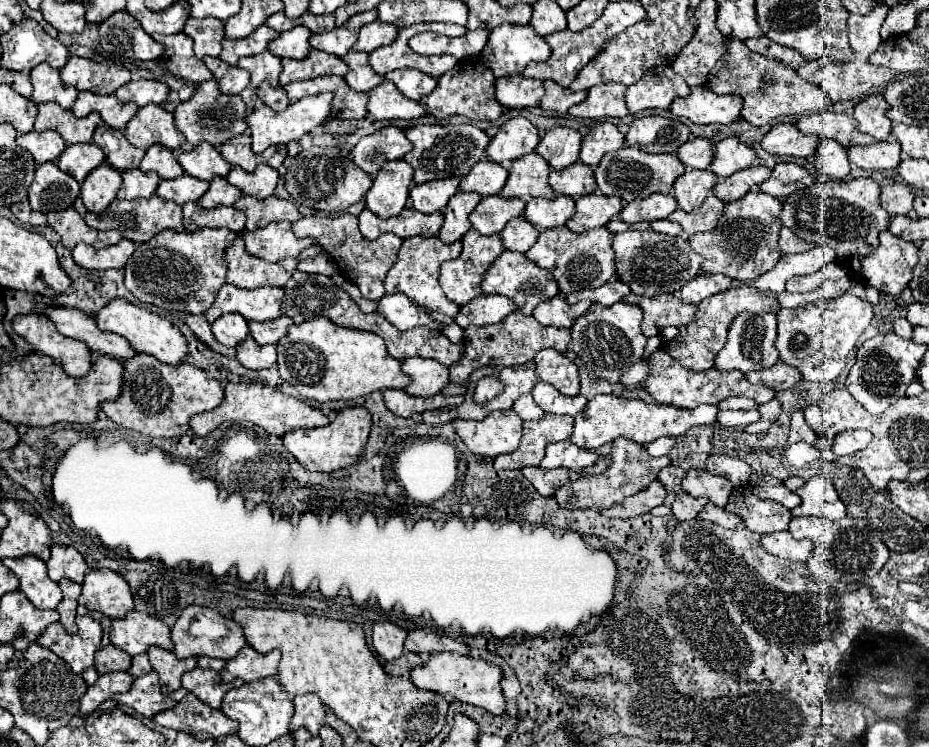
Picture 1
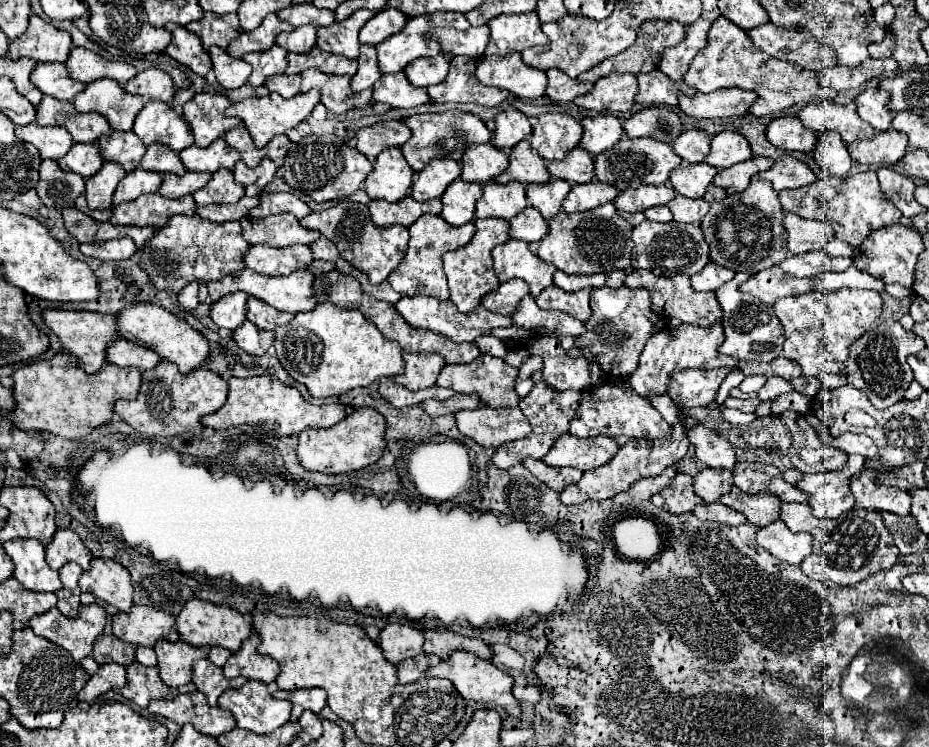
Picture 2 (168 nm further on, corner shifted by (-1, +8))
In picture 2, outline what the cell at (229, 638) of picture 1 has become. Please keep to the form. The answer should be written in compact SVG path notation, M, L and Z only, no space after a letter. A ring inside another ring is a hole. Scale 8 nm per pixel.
M193 598L179 612L175 630L179 632L179 638L183 642L189 642L193 646L221 646L221 648L235 652L235 650L239 650L241 642L253 632L253 624L251 624L249 616L239 614L237 610L233 610L229 606L217 606L217 604Z

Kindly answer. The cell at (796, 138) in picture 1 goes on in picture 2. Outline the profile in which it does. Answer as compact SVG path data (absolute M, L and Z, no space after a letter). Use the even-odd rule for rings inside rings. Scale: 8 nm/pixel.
M795 116L773 118L767 126L767 140L787 152L811 152L815 148L815 132L805 128Z

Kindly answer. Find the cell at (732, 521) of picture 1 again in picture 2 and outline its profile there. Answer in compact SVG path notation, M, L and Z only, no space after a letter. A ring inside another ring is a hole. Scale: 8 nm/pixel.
M715 502L715 504L697 504L693 514L697 518L701 518L701 520L715 520L715 522L729 524L729 526L737 526L737 524L745 522L743 514L737 514L729 506L723 506L721 502Z

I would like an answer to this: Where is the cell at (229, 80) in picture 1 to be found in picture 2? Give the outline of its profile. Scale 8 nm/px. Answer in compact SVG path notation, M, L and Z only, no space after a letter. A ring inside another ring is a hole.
M211 46L209 54L213 60L215 78L223 88L241 88L247 82L251 74L251 66L245 60L231 58L225 50L217 46Z

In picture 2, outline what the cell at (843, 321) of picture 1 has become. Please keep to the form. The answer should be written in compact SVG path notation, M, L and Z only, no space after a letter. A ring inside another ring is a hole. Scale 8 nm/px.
M841 288L829 294L807 292L789 296L773 304L777 318L785 328L783 356L797 362L803 376L819 376L823 372L841 372L849 346L881 316L883 300L875 290L849 290Z

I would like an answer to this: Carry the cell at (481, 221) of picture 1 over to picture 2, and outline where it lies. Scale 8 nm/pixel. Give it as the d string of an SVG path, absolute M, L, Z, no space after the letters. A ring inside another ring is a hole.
M487 182L483 186L483 196L477 202L475 216L477 218L509 220L509 218L517 216L525 206L527 206L525 184L519 184L519 182L509 182L509 184Z

